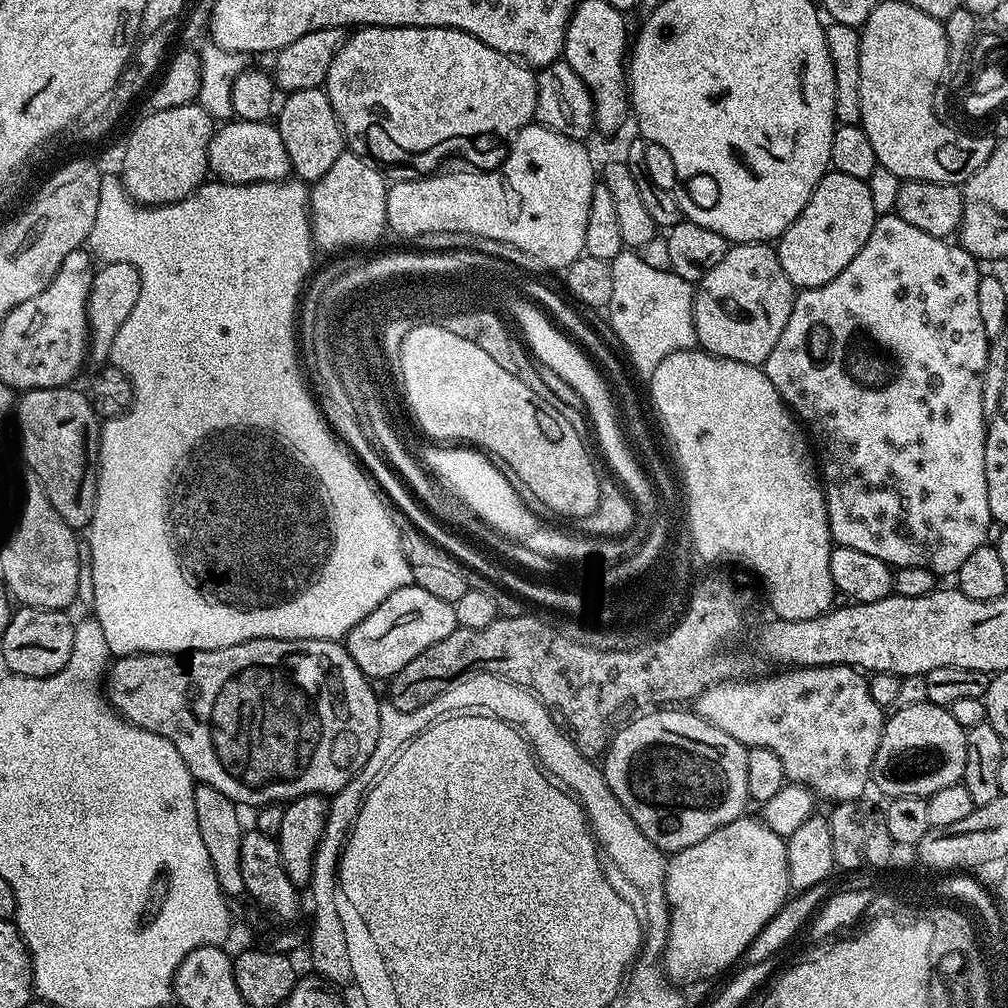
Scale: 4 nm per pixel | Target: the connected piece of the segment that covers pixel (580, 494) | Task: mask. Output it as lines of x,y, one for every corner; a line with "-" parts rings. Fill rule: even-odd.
432,323
418,325
410,330
402,342
401,378
403,380
402,396
406,408
420,425
419,431
436,432
436,436
468,436
468,440
480,440
480,444
488,444
488,448
496,448
496,456
505,462
524,480
532,490
547,490
552,493
559,514
585,514
594,510
598,495
597,476
591,472
596,468
590,466
583,457
578,444
552,414
547,413
540,402
531,393
512,380
512,376
504,376
500,366
494,362
481,346
466,338
451,333

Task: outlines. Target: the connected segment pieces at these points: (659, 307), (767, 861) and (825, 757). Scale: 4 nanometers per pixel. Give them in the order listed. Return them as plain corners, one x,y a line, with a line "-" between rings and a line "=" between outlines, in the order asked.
625,250
611,260
614,291
606,309
612,332
624,347
631,367
649,373
662,358
697,347
694,326
694,284
671,270
657,270
642,262
639,251
=
751,814
740,816
734,822
714,830
714,834
710,834
710,838
702,838
702,842
697,842
694,846
686,846
686,850
671,853
670,859
667,861
668,869
664,879
664,889
666,890
670,926
668,927
668,941
664,947
662,957
662,971
677,986
696,984
699,980
708,980
711,976
716,976
719,972
726,971
735,960
739,961
746,949
754,942
755,936
778,914
780,908
790,899
790,889
788,887
788,846
785,837
774,834
774,830
770,830
770,826
766,826
763,820
755,815
752,816
=
831,664
821,668
793,667
791,670
777,672
780,672
777,676
764,676
761,680
739,680
740,678
733,678
731,680
723,680
721,684
710,686
701,696
696,697
694,711
697,716
702,717
706,722
710,722
710,726
718,726
718,730
723,730
725,734
730,734
730,738
734,738
747,749
765,748
766,750
774,750
774,754
778,754
778,758
782,758
782,770
785,777
791,783
803,784
811,788
821,801
832,800
831,802
836,804
844,804
848,800
859,801
863,797
860,795
867,788
870,788
872,763
878,754
878,742
882,742
886,719
885,709
880,708
878,702
874,702
874,698
870,698
869,677
861,669
851,668
848,664

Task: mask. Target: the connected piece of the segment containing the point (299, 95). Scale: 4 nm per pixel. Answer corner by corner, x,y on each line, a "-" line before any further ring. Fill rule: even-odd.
323,87
289,92
283,100
274,123
282,134
286,154
290,154
292,172
300,175
297,177
304,182
320,180
322,174
326,174
326,170
330,170
330,166
334,166
334,162
338,162
340,155
346,151
344,131
340,129
334,106
330,106
330,98

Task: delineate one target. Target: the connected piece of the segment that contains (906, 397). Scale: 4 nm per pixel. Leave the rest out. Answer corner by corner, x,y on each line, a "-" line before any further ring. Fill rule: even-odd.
881,215
870,238
866,238
866,246
854,254
850,266
846,266
838,278
830,278
826,286
797,291
786,330
782,330
782,338
774,342
774,350
770,350
762,365
770,382
774,382
774,390
778,390
789,409
803,421
814,441
833,541
842,548
874,554
874,558
882,558
882,562
893,569
922,566
937,574
954,574
978,546
990,540
988,527
993,527
994,521
990,514
990,498
986,494
988,430
982,406
982,374
986,370
990,339
978,311
978,286
982,275
979,266
977,257
970,255
959,243
926,234
926,230
910,226
910,222
898,215

